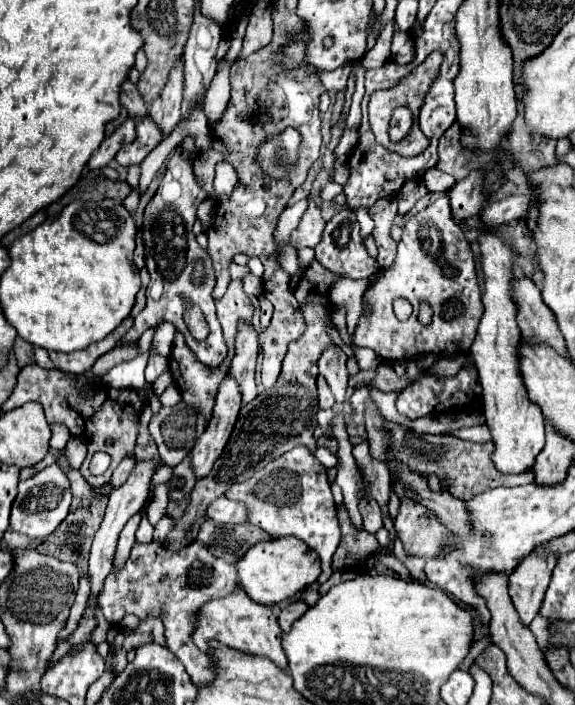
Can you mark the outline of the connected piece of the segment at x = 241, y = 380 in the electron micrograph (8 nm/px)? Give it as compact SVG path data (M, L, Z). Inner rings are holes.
M240 326L236 336L236 356L230 366L230 376L240 384L242 404L248 404L256 398L256 382L254 382L254 366L258 358L258 334L254 326Z

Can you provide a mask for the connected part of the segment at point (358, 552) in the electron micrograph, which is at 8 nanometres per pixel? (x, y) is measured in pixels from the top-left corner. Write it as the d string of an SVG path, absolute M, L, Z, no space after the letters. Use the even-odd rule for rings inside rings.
M338 506L338 520L340 520L340 528L342 528L342 540L334 554L334 570L342 570L342 568L360 570L366 556L376 552L378 540L376 540L376 536L368 534L366 530L356 530L352 526L344 506Z

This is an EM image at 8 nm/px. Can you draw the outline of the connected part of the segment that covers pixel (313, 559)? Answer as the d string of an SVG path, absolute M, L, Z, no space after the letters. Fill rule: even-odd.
M288 536L288 538L274 538L268 542L258 542L256 546L252 546L246 552L246 556L242 560L238 560L236 568L238 568L240 586L244 588L244 592L254 602L272 606L272 604L278 604L294 594L298 594L300 590L304 590L306 586L316 582L316 578L320 574L320 558L302 540Z

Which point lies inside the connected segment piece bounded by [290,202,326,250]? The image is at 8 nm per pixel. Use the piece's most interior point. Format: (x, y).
(308, 233)

